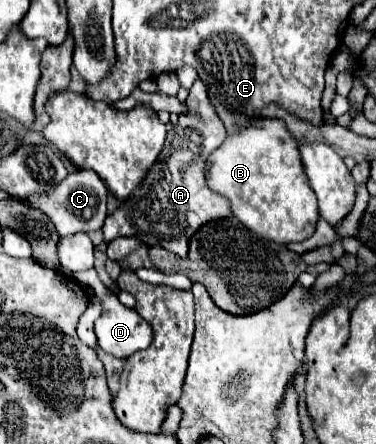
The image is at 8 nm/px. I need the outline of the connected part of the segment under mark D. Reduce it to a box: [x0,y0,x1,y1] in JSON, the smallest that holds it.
[73,268,153,359]

